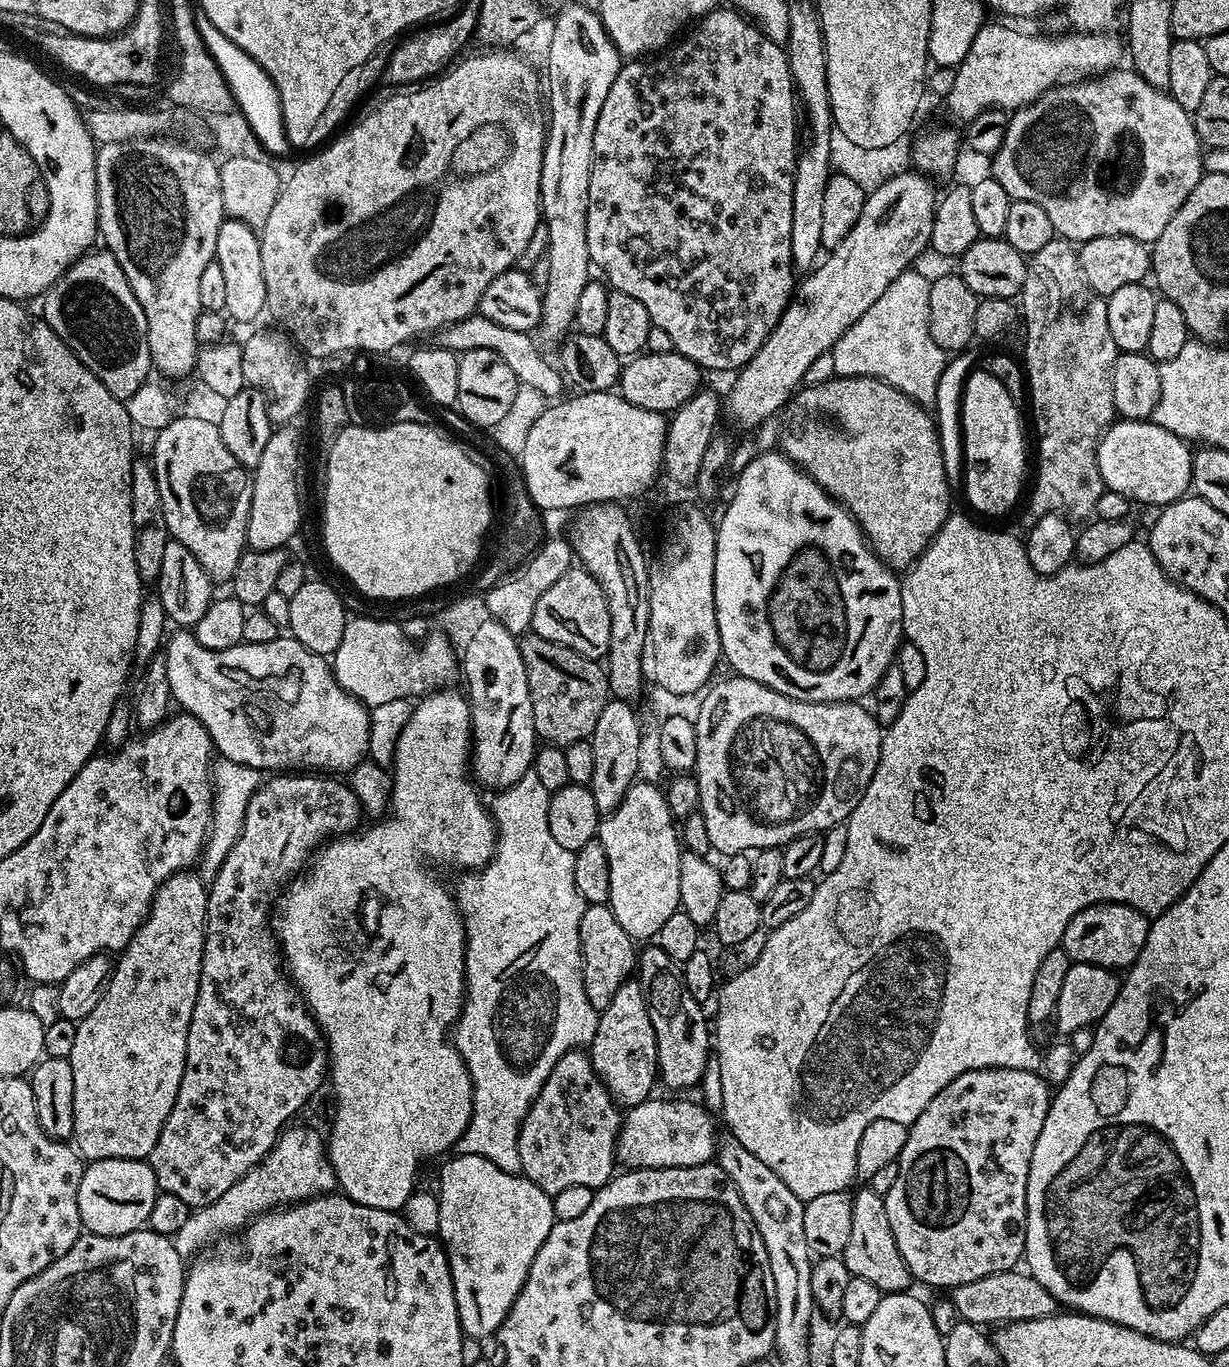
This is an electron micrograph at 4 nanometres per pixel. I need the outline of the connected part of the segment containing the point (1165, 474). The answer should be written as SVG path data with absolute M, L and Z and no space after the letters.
M1121 419L1100 438L1096 448L1098 470L1109 492L1122 494L1130 502L1173 504L1192 488L1193 449L1179 436L1154 422Z

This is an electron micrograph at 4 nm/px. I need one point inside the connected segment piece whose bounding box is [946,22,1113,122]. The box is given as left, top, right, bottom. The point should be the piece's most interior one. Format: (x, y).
(1004, 68)

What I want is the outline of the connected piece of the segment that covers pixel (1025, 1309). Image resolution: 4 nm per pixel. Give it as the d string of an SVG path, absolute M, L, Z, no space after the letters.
M1024 1270L995 1272L986 1278L966 1282L962 1286L951 1289L950 1299L956 1307L956 1315L959 1319L977 1326L985 1326L984 1324L1003 1326L1034 1318L1046 1318L1053 1315L1058 1308L1055 1298Z

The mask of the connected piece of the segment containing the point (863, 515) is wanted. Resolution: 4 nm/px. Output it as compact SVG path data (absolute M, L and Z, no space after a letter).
M836 376L821 384L809 384L793 392L792 397L789 398L778 416L778 420L781 420L781 446L779 445L779 447L782 449L783 455L787 456L800 471L807 472L816 481L819 488L824 489L837 504L841 504L851 514L852 519L860 525L860 530L864 533L864 539L870 545L872 551L893 570L911 568L919 560L921 554L926 551L929 544L935 540L938 530L948 521L949 515L953 511L952 499L954 499L954 493L948 488L947 484L937 421L931 415L928 417L924 412L927 411L916 401L899 392L894 386L890 386L881 380L875 380L873 376Z

